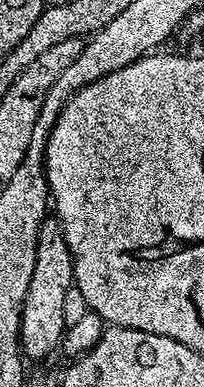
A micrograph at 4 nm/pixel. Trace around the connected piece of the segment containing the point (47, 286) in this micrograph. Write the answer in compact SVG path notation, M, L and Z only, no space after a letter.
M47 217L39 229L35 269L31 273L31 285L27 285L27 297L21 306L21 354L26 360L45 359L56 347L58 350L62 346L67 326L65 302L73 286L73 258L71 249L67 249L67 237L63 237L59 220Z

